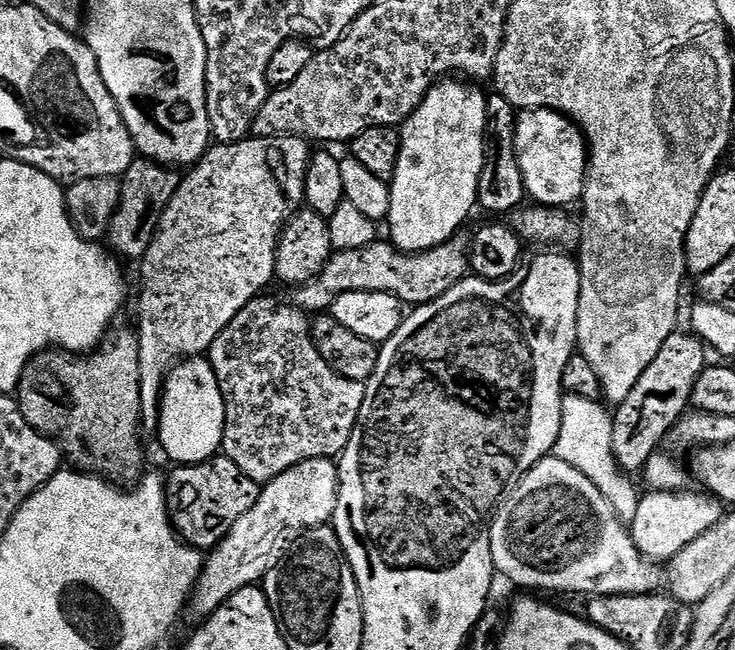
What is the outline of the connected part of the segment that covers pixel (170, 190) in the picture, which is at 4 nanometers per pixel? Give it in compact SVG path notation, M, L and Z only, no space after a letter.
M147 158L133 160L125 170L120 180L120 208L106 229L106 240L107 236L109 240L107 243L117 257L139 262L143 260L146 250L150 250L150 242L158 230L158 222L180 185L182 176L176 172L179 171Z

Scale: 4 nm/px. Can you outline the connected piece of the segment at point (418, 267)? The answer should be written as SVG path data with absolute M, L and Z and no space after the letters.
M464 234L454 235L442 246L425 252L401 252L391 242L377 242L362 250L333 251L322 274L310 278L310 282L293 287L290 300L296 307L309 314L327 313L332 303L342 294L355 292L394 294L405 306L429 304L442 298L446 290L450 290L469 275L469 251L470 240Z

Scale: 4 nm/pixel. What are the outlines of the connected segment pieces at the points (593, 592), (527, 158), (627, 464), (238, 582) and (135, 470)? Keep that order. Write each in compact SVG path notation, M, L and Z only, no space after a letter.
M549 455L538 461L520 480L518 487L505 495L492 518L490 530L492 567L508 580L524 588L541 588L544 592L581 592L584 598L594 596L647 596L661 587L662 572L646 560L634 546L629 525L620 521L602 496L598 486L574 466Z
M530 108L516 117L516 157L522 170L524 191L532 196L537 205L563 209L564 204L572 204L584 195L584 178L588 174L588 146L584 133L568 116L555 112L553 108Z
M688 332L672 333L654 361L642 372L626 401L615 407L612 444L615 460L622 471L627 474L643 471L650 457L659 451L660 442L667 439L677 421L685 415L691 403L694 383L707 367L706 354L706 346L699 337Z
M314 458L278 474L260 489L258 502L222 538L222 542L207 553L204 569L190 597L190 612L207 618L238 590L259 585L272 569L272 551L287 528L323 528L331 521L338 506L340 469L335 459Z
M113 326L109 328L106 339L95 350L87 354L73 354L63 350L49 350L39 352L36 357L26 366L26 370L20 379L18 389L18 403L26 422L34 426L44 436L49 436L60 447L63 459L68 460L73 469L85 474L95 474L108 481L113 486L132 486L145 475L144 469L144 448L136 435L142 432L142 417L140 414L140 337L135 331L128 328Z

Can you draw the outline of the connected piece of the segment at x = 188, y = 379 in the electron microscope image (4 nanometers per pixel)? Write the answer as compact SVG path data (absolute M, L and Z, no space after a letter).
M189 358L167 373L160 397L159 432L160 444L176 466L201 464L221 451L224 403L222 390L218 390L218 378L214 378L214 370L207 359Z

